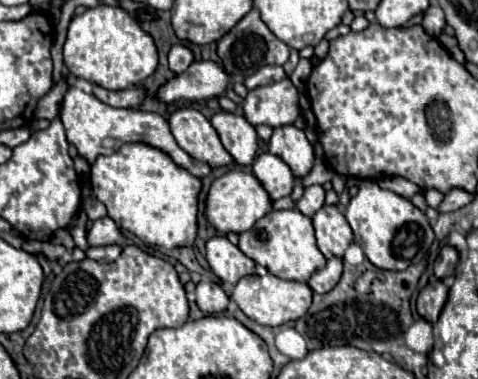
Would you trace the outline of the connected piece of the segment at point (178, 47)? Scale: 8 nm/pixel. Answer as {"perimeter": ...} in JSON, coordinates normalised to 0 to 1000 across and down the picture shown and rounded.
{"perimeter":[[[385,113],[360,119],[351,140],[351,166],[364,193],[381,193],[385,182],[393,182],[393,172],[402,172],[402,161],[406,161],[406,140]]]}

